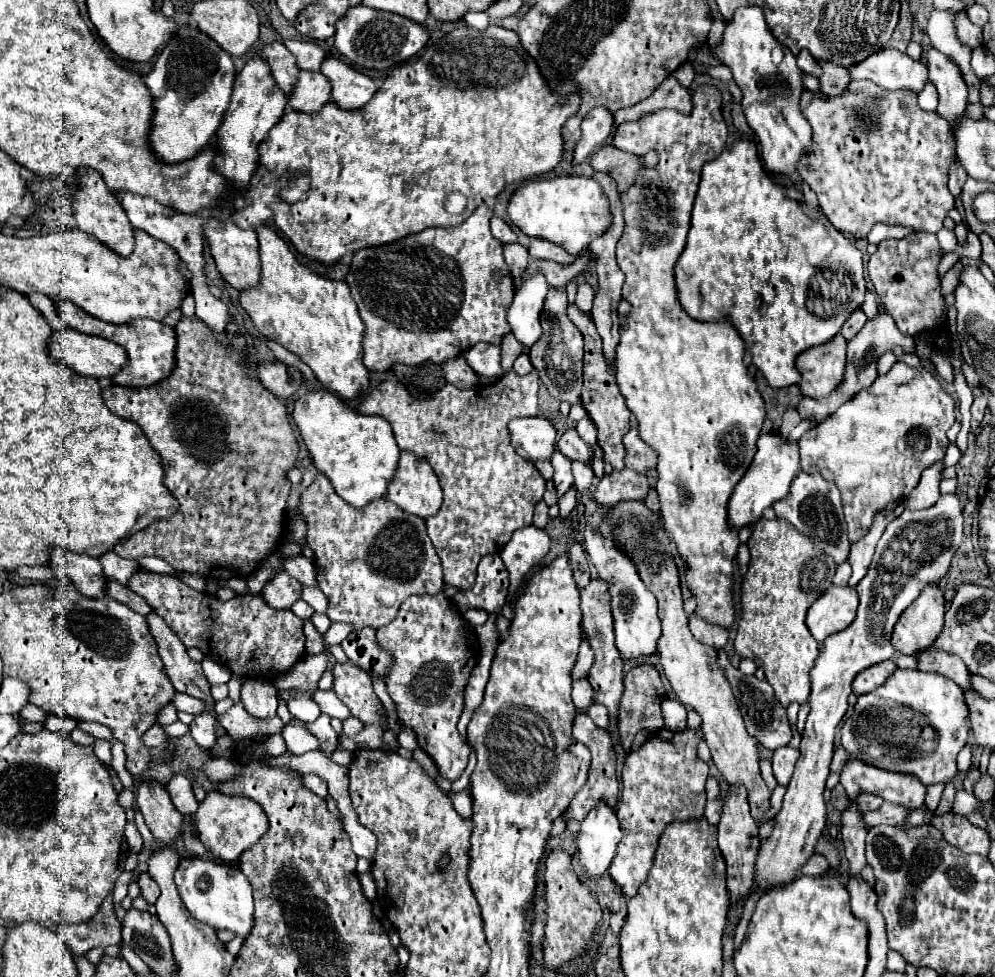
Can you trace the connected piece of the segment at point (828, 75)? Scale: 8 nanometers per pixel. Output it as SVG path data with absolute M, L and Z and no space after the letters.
M825 62L823 64L823 76L821 76L821 90L827 96L841 96L845 94L847 86L849 86L851 78L849 78L849 70L843 66L837 66L833 62Z

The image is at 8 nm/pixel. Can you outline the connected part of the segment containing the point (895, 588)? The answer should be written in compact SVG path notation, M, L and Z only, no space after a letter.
M941 494L937 504L933 504L931 508L905 510L901 516L897 516L893 522L887 524L881 540L877 542L877 550L875 550L873 562L869 566L869 572L857 584L857 592L859 592L859 600L861 600L857 618L853 620L853 624L849 628L833 634L831 638L827 638L823 642L821 654L811 670L811 696L809 696L811 712L807 716L807 724L805 724L805 730L801 736L801 758L797 760L795 774L787 786L783 806L777 814L777 824L775 824L769 840L761 842L761 846L759 846L753 886L761 886L761 888L769 890L769 888L781 886L785 882L791 882L795 878L797 870L809 860L809 856L815 854L815 846L827 826L827 810L825 810L825 802L823 802L823 792L825 792L825 780L829 776L829 764L833 758L835 728L849 708L847 696L851 694L851 682L861 670L865 670L873 664L879 664L883 660L889 660L895 654L895 650L891 648L891 634L893 634L893 626L895 626L897 618L905 612L905 608L911 602L915 602L915 598L919 598L919 594L923 592L925 586L937 584L947 574L949 564L961 544L961 538L963 538L963 504L959 500L959 494Z

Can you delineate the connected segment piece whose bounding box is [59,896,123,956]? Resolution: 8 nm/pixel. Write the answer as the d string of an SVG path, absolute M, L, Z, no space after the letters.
M111 896L105 898L101 910L87 922L59 926L59 934L65 938L73 956L83 956L91 948L123 946L121 942L121 922L115 916L115 906Z

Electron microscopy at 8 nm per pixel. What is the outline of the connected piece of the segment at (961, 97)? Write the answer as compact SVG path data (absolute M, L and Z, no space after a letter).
M933 46L925 50L923 62L929 68L929 80L937 86L939 92L937 114L943 116L953 128L953 124L957 122L957 118L961 118L967 106L967 86L961 78L961 70L953 66L951 58L945 58L945 54L933 50Z

